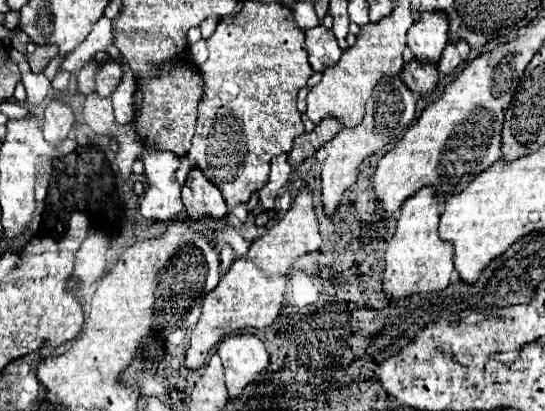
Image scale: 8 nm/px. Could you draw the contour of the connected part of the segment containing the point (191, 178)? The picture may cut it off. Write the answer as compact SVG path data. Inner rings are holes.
M194 166L186 176L186 184L182 186L182 202L192 220L198 220L200 216L222 218L228 214L220 188L212 184L198 166Z

